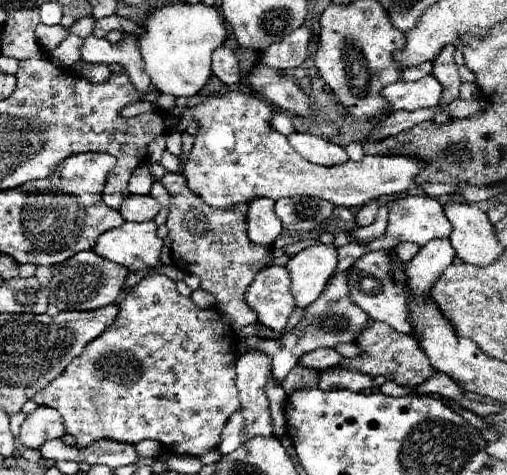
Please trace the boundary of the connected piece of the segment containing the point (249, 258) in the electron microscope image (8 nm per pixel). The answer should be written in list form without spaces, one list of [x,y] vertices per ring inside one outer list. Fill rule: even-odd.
[[[166,174],[160,182],[172,194],[166,222],[168,236],[172,238],[172,264],[186,274],[196,274],[202,278],[200,288],[216,296],[216,310],[222,314],[222,320],[236,332],[240,332],[248,324],[254,324],[256,314],[246,306],[244,292],[254,274],[270,264],[274,256],[270,248],[250,242],[246,234],[246,204],[212,208],[198,194],[190,192],[186,178],[180,174]]]

